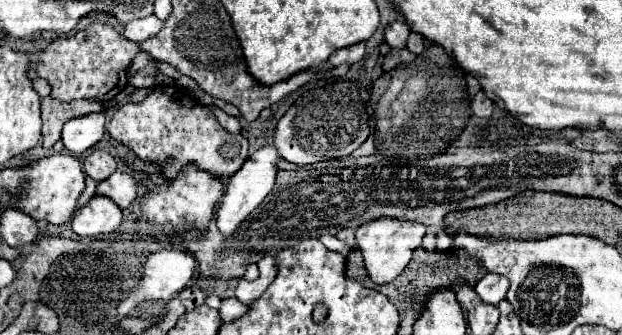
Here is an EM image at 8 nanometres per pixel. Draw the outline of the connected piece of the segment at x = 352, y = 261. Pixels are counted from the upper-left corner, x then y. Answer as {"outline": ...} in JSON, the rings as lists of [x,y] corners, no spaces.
{"outline":[[[352,249],[350,255],[346,257],[346,277],[374,289],[374,283],[370,283],[370,277],[366,275],[366,267],[362,263],[362,253],[358,249]]]}

